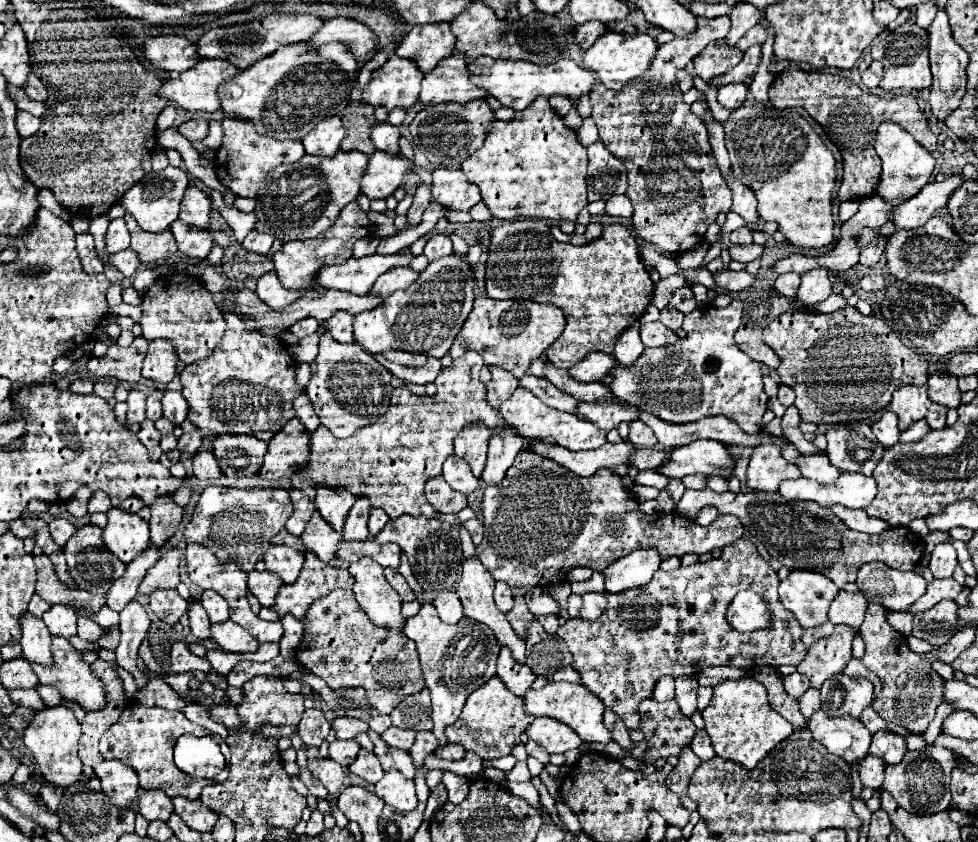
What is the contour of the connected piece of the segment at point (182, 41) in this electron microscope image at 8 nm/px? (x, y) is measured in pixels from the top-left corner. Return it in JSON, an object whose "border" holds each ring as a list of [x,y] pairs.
{"border":[[[154,36],[144,42],[144,58],[162,72],[184,72],[200,58],[186,36]]]}

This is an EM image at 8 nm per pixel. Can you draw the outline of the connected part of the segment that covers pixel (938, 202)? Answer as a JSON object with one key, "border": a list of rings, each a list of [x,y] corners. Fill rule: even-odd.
{"border":[[[946,176],[944,182],[926,184],[922,192],[904,204],[896,206],[890,212],[890,220],[896,224],[896,230],[914,230],[926,224],[938,208],[944,208],[952,192],[962,184],[962,176]]]}

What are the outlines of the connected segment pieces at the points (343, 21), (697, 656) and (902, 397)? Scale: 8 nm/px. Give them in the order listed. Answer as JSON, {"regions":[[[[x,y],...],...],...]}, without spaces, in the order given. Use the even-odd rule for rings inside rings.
{"regions":[[[[332,18],[332,20],[326,20],[322,28],[306,44],[314,46],[316,52],[320,50],[322,44],[329,43],[329,47],[335,49],[342,48],[346,44],[350,47],[349,52],[354,52],[354,56],[360,60],[362,56],[374,50],[376,40],[378,40],[376,34],[366,24],[360,24],[350,18]]],[[[742,536],[740,540],[736,540],[736,544],[726,546],[720,558],[714,558],[706,564],[698,562],[694,566],[680,566],[678,570],[670,572],[659,569],[642,588],[630,588],[630,592],[620,594],[606,594],[608,606],[598,620],[568,620],[564,626],[558,628],[558,636],[562,636],[562,640],[568,644],[572,652],[570,666],[580,674],[582,684],[590,692],[594,692],[606,704],[606,708],[620,716],[626,728],[640,730],[638,704],[646,698],[652,698],[656,682],[666,674],[678,678],[696,676],[708,666],[732,666],[752,670],[756,666],[778,668],[784,664],[798,666],[802,662],[802,656],[806,656],[806,646],[800,640],[802,626],[794,616],[790,616],[786,608],[782,608],[778,600],[778,584],[778,574],[758,554],[750,538]],[[740,590],[754,590],[768,602],[768,610],[774,618],[770,628],[742,634],[728,624],[726,610]]],[[[902,386],[892,394],[890,412],[894,412],[900,420],[898,428],[904,432],[912,422],[922,420],[928,412],[946,412],[948,408],[942,408],[940,404],[932,402],[926,394],[926,386]]]]}

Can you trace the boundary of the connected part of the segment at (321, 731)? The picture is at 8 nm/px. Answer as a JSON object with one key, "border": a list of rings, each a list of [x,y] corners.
{"border":[[[306,710],[302,716],[302,722],[298,724],[298,734],[306,746],[320,746],[330,732],[330,724],[324,718],[322,710]]]}

